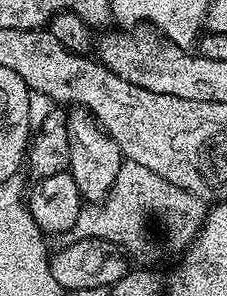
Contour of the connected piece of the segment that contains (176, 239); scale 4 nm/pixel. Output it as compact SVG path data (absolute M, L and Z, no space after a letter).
M124 159L109 194L102 204L87 206L80 211L73 232L79 238L109 238L128 253L147 252L151 248L147 241L147 216L152 216L157 223L163 224L164 238L179 254L195 239L208 211L208 205L189 194L189 190L181 190L181 186L173 186L173 182L161 178L161 174L153 174L153 170L148 170L146 166L137 166L137 162Z

